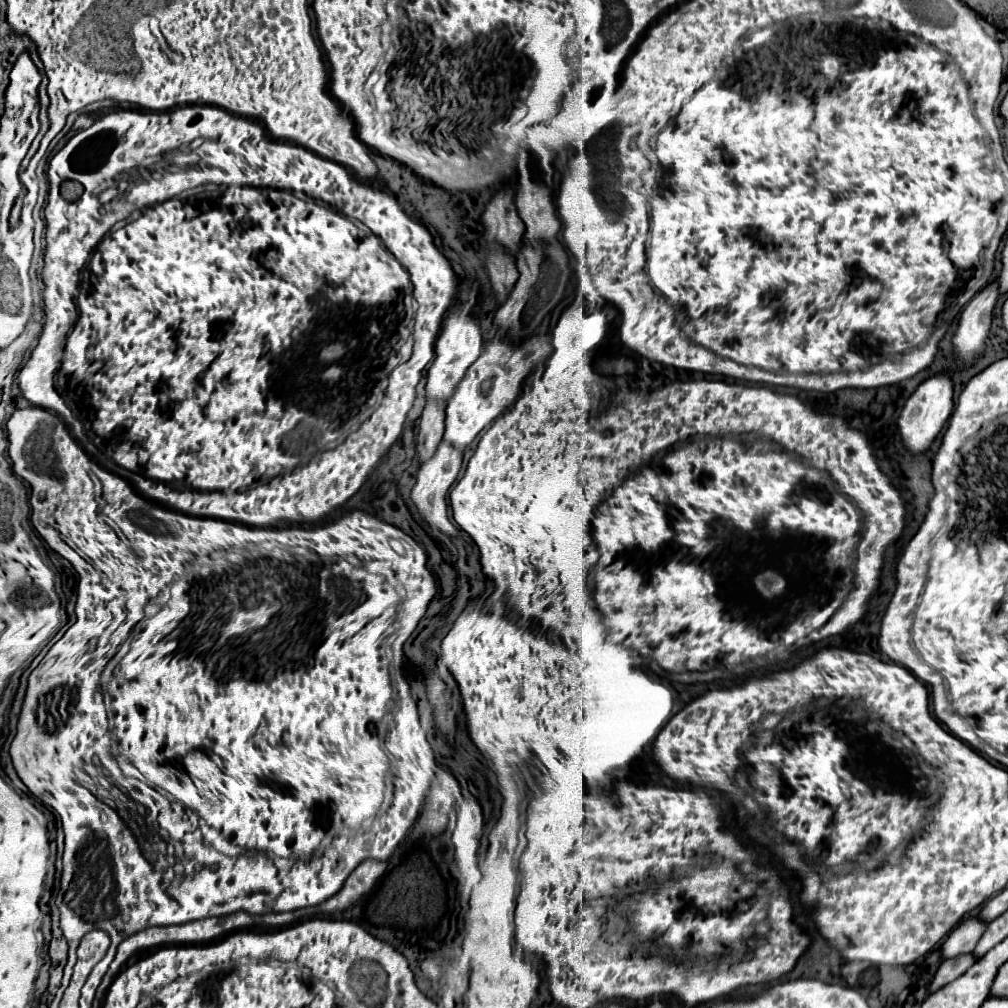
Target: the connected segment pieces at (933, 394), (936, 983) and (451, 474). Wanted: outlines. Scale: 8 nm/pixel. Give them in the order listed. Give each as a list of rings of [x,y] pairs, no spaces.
[[[937,374],[937,376],[929,378],[929,380],[925,380],[925,382],[909,396],[909,400],[905,402],[905,406],[903,406],[903,410],[901,410],[901,416],[899,416],[899,420],[897,420],[903,446],[905,446],[913,456],[925,454],[925,452],[933,446],[933,442],[935,442],[935,438],[939,436],[939,432],[943,430],[945,422],[949,420],[951,410],[953,410],[953,382],[951,382],[951,376],[949,376],[949,374]]]
[[[961,954],[961,956],[955,956],[947,962],[943,962],[939,966],[939,970],[935,972],[931,984],[929,984],[929,994],[931,992],[937,992],[939,988],[943,988],[947,982],[953,982],[955,978],[959,978],[961,974],[967,972],[967,968],[971,968],[975,962],[975,958],[971,954]]]
[[[441,442],[439,448],[437,448],[437,452],[435,452],[435,456],[427,464],[421,466],[421,470],[417,474],[417,482],[415,482],[413,490],[411,490],[411,500],[417,506],[417,510],[423,516],[423,520],[435,532],[443,534],[443,538],[447,538],[447,540],[455,540],[455,538],[461,536],[461,532],[457,530],[457,526],[447,516],[447,492],[449,492],[451,484],[457,480],[459,470],[461,470],[461,450],[451,448],[445,442]]]

